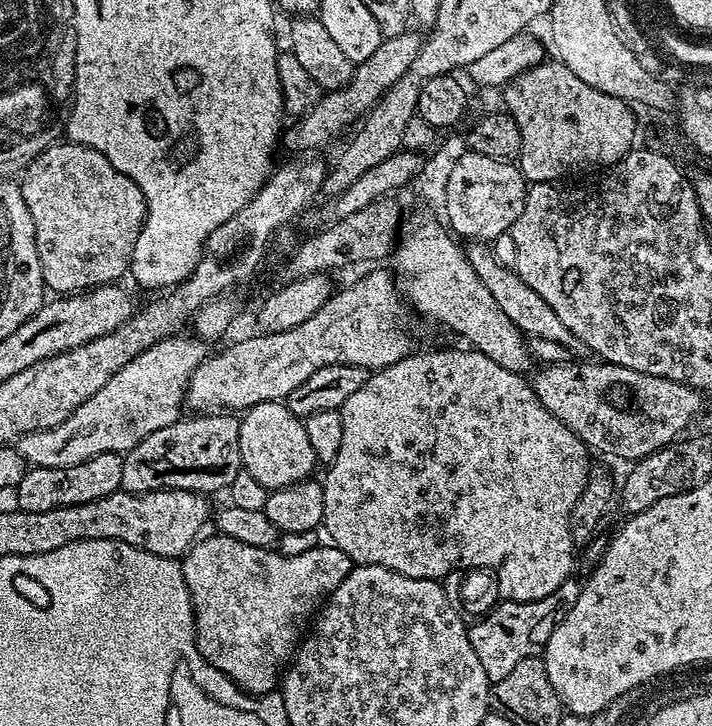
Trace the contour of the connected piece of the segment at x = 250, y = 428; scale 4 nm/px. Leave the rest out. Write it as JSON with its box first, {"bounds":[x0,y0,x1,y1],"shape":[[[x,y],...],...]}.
{"bounds":[239,400,318,490],"shape":[[[278,400],[262,402],[247,409],[239,417],[239,422],[240,463],[243,471],[254,474],[254,478],[258,478],[262,486],[266,486],[269,490],[285,488],[309,479],[315,473],[312,471],[318,468],[318,461],[313,447],[310,446],[306,426],[301,417],[290,411],[287,403]]]}

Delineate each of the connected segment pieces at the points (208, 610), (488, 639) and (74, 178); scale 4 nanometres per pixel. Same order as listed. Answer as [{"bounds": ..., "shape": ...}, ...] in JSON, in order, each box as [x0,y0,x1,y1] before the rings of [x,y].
[{"bounds":[182,535,352,696],"shape":[[[211,535],[197,539],[182,557],[186,586],[190,590],[196,619],[196,648],[205,664],[222,670],[222,674],[229,676],[241,692],[253,696],[275,692],[310,621],[334,589],[352,573],[352,559],[335,546],[317,546],[306,550],[306,554],[286,557],[277,550],[251,548],[246,546],[246,542],[238,542],[229,536]]]},{"bounds":[468,578,582,682],"shape":[[[569,578],[550,594],[541,600],[518,602],[506,600],[496,605],[487,616],[481,616],[468,629],[470,646],[474,646],[474,654],[478,654],[478,662],[482,662],[482,670],[486,670],[489,682],[506,678],[522,658],[540,656],[543,653],[550,634],[558,626],[558,622],[578,602],[582,584],[576,578]]]},{"bounds":[20,142,148,294],"shape":[[[71,142],[52,143],[28,165],[22,176],[20,193],[34,222],[38,262],[42,266],[44,287],[49,293],[80,294],[123,281],[132,266],[138,234],[148,217],[146,198],[139,186],[119,172],[98,150]]]}]

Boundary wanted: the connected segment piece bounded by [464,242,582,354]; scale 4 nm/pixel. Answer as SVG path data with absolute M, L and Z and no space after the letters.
M469 243L464 248L464 253L470 266L474 266L474 272L478 274L478 278L482 278L482 282L485 283L486 290L490 290L490 295L498 301L498 307L506 313L506 318L510 318L510 322L514 322L514 326L518 326L518 330L523 332L525 337L550 338L550 342L562 342L562 346L566 346L573 354L581 351L580 340L574 338L574 334L570 334L570 330L566 330L566 326L562 326L558 314L554 314L554 310L550 310L550 306L546 306L544 299L540 295L534 294L534 290L530 290L530 286L526 286L526 282L522 282L522 278L516 273L515 268L502 266L502 262L498 262L498 258L492 253L492 249L487 243Z

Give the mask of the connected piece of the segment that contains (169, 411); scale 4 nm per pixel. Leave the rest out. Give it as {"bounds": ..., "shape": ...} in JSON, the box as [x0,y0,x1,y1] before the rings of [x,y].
{"bounds":[14,335,206,468],"shape":[[[186,335],[171,336],[150,346],[144,353],[138,354],[136,358],[118,370],[94,394],[94,398],[86,398],[86,402],[82,402],[82,406],[78,406],[78,410],[74,410],[74,414],[70,414],[70,418],[66,418],[66,422],[46,430],[34,430],[30,434],[20,437],[14,444],[18,454],[22,454],[25,462],[33,468],[74,466],[78,462],[86,462],[98,454],[126,453],[134,446],[138,446],[138,442],[142,442],[142,438],[154,434],[154,430],[162,430],[162,426],[170,426],[175,420],[181,419],[180,407],[184,408],[186,404],[188,380],[194,374],[194,370],[206,359],[205,341]]]}

